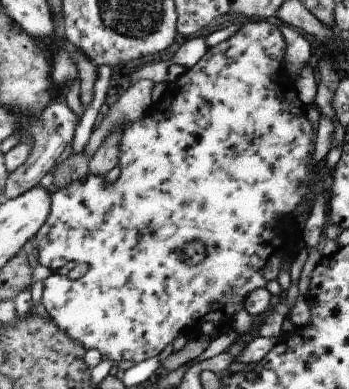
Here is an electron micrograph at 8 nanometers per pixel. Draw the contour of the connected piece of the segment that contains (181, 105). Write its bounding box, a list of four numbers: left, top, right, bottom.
[36,19,324,364]

